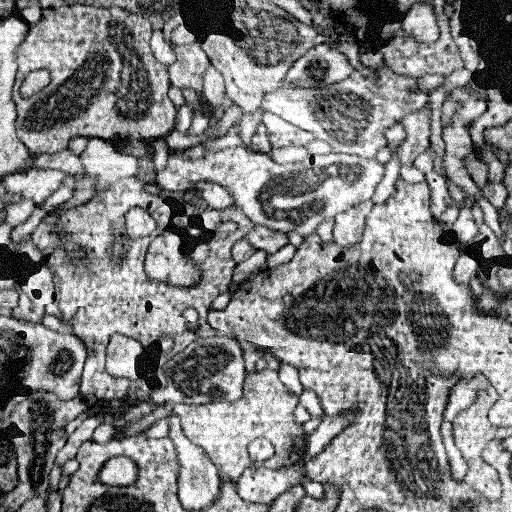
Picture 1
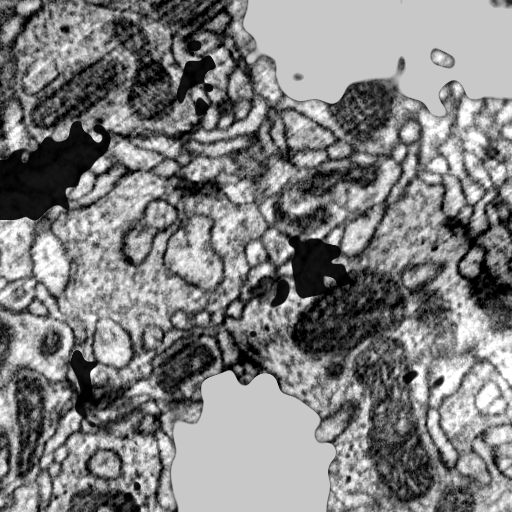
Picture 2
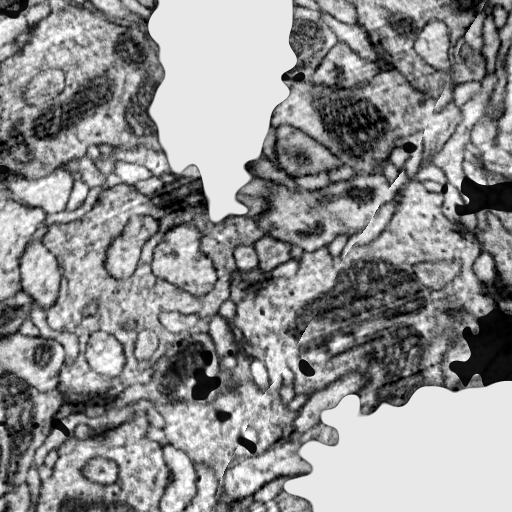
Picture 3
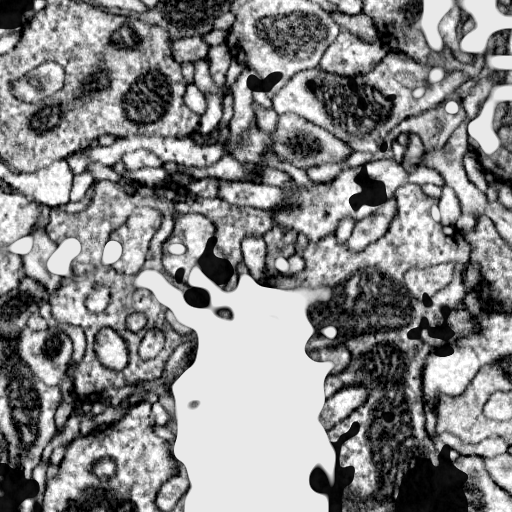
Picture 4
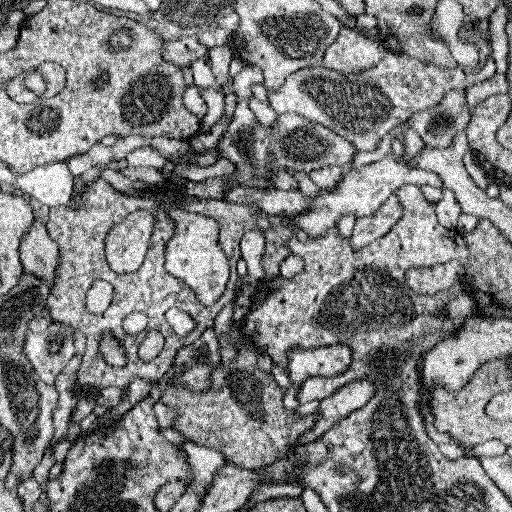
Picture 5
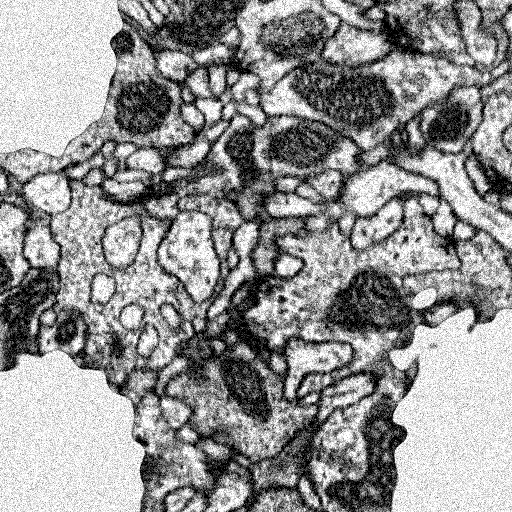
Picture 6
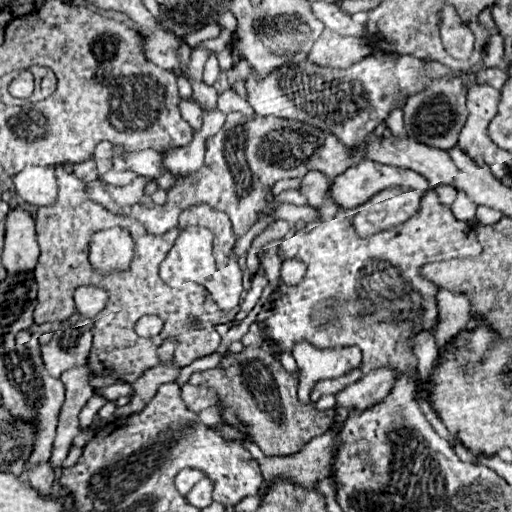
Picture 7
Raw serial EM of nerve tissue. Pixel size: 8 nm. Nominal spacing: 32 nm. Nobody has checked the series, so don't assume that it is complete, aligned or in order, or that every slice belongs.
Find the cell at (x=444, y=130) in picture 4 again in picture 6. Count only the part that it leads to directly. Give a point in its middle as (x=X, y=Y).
(x=449, y=126)

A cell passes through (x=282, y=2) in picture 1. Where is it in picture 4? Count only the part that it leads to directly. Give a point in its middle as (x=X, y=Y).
(x=363, y=26)

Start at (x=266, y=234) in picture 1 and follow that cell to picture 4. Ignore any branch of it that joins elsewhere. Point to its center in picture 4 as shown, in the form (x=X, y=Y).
(x=280, y=242)

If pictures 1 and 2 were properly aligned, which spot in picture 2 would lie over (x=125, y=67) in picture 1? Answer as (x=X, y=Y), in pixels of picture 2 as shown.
(x=141, y=68)

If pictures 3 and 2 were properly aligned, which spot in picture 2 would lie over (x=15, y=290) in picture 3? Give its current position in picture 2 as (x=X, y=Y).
(x=25, y=273)

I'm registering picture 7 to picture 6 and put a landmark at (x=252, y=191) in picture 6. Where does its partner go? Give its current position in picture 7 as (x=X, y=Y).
(x=245, y=199)

